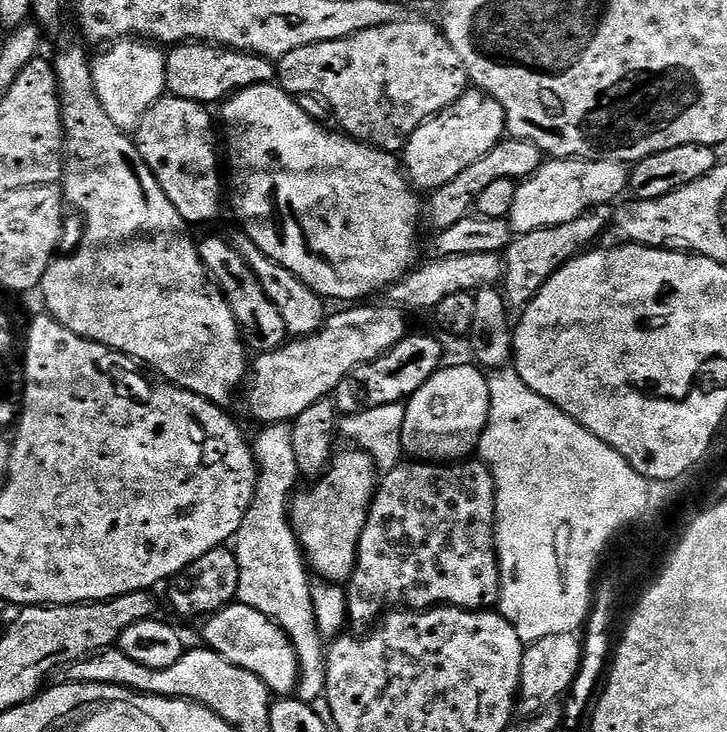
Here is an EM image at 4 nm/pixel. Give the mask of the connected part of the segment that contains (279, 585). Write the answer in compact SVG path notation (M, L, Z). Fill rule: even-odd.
M285 422L283 424L270 424L259 429L261 432L256 438L256 444L254 440L254 455L256 457L256 467L258 469L258 479L256 481L256 493L252 495L252 505L248 508L248 512L244 515L244 521L242 526L236 532L234 537L234 551L238 558L238 594L236 600L241 604L250 606L254 610L258 610L262 614L266 614L269 620L273 620L280 629L282 629L287 636L292 637L292 644L296 647L296 652L299 654L301 663L301 677L298 685L299 699L305 702L316 702L316 699L325 695L324 690L324 674L326 671L326 644L320 635L320 627L316 621L316 614L314 612L314 602L312 601L312 589L314 587L313 581L308 581L310 577L310 568L306 563L306 557L300 547L298 541L296 541L296 531L292 528L292 521L290 519L290 501L294 495L294 489L297 487L296 480L301 479L300 472L298 470L297 459L294 458L294 434L292 433L292 424Z

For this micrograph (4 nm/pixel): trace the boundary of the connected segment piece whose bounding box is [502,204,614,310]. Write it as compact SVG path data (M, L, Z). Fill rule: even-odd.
M612 204L594 206L574 222L562 222L558 226L549 228L536 228L533 232L525 232L517 235L512 244L503 253L504 278L502 291L504 299L513 309L523 310L534 297L542 290L544 283L556 273L563 264L575 260L585 250L591 249L592 244L603 234L614 220L614 208Z

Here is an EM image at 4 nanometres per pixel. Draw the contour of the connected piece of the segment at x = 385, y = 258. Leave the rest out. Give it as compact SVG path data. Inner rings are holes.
M273 82L271 84L259 84L258 86L252 86L247 88L242 92L235 92L228 97L227 100L223 101L222 109L224 108L224 120L226 123L232 127L232 137L229 138L228 144L236 152L248 152L251 148L257 148L260 151L260 168L256 168L253 172L248 172L240 180L240 193L236 196L236 216L240 219L239 227L243 230L246 235L254 241L260 249L264 251L264 255L268 256L274 262L278 262L282 266L286 266L286 270L290 270L295 276L298 277L302 282L306 282L306 286L310 286L312 289L318 293L318 295L327 298L329 301L332 300L348 300L344 302L364 302L367 296L372 296L375 292L383 293L385 290L392 287L393 284L398 283L403 276L407 276L410 269L417 263L416 260L416 231L420 228L420 220L422 224L422 200L419 200L415 196L417 193L414 191L413 185L410 183L405 169L402 167L401 161L397 159L393 153L383 152L380 148L373 148L371 144L362 144L358 140L352 139L351 136L347 134L341 134L339 131L327 132L320 124L315 124L306 113L300 109L301 101L299 99L293 98L280 87L279 83Z

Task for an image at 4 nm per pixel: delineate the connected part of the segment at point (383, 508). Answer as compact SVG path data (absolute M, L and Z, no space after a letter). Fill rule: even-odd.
M472 458L467 462L450 464L430 464L427 462L401 462L395 468L383 473L376 489L371 508L368 509L368 521L362 530L362 538L356 557L356 566L352 569L352 579L347 581L346 595L348 598L349 617L365 616L372 620L383 617L393 610L423 610L437 606L465 608L471 612L492 610L500 603L502 583L500 584L500 560L496 557L498 533L496 531L496 483L487 464Z

